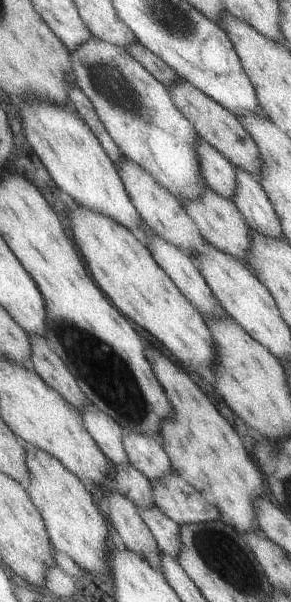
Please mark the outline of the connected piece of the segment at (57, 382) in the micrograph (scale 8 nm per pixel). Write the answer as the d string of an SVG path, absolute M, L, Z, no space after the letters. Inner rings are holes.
M31 335L29 340L30 368L77 410L89 405L88 398L79 388L75 377L69 372L63 359L48 345L46 338Z

